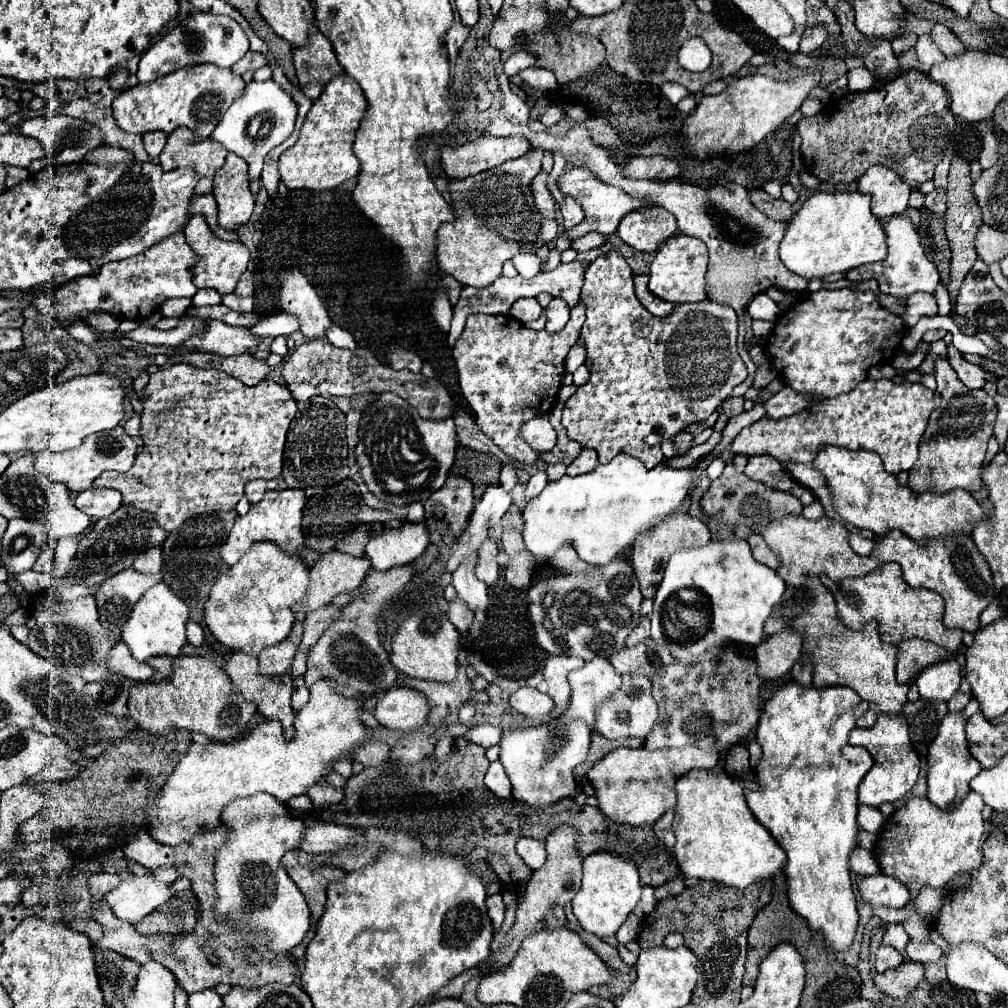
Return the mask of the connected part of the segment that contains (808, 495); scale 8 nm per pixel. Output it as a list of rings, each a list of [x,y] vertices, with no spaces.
[[[758,455],[758,457],[750,457],[744,473],[750,479],[762,481],[764,485],[784,491],[784,493],[792,493],[794,497],[798,497],[802,501],[802,505],[810,505],[814,501],[814,493],[804,487],[802,483],[798,483],[796,479],[792,479],[792,475],[788,473],[788,469],[774,461],[770,455]]]

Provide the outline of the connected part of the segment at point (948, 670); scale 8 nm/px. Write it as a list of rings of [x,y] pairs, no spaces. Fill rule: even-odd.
[[[948,659],[926,667],[918,675],[916,685],[922,699],[948,701],[958,691],[960,679],[960,665],[954,659]]]

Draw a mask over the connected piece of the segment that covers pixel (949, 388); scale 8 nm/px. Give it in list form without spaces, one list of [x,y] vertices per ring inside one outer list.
[[[946,359],[936,361],[934,377],[938,381],[934,399],[936,409],[930,415],[926,433],[922,435],[920,457],[910,469],[908,487],[916,493],[930,491],[934,485],[942,485],[942,493],[948,493],[954,487],[962,487],[974,493],[982,487],[980,469],[988,439],[992,437],[998,407],[994,399],[984,393],[984,389],[968,389]]]

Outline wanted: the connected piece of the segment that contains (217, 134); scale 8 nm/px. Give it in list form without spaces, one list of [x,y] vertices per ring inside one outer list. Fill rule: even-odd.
[[[250,81],[244,89],[242,95],[230,105],[214,133],[210,135],[214,141],[222,143],[228,151],[238,153],[244,157],[248,163],[250,179],[260,177],[264,157],[282,141],[286,141],[292,131],[294,131],[294,121],[296,121],[296,103],[292,97],[276,83],[276,81]]]

